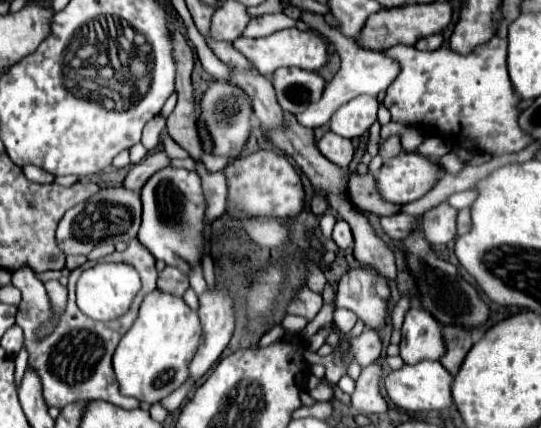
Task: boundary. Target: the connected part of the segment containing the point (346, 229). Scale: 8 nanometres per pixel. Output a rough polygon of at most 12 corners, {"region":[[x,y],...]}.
{"region":[[338,220],[332,238],[338,248],[352,246],[352,232],[344,220]]}

